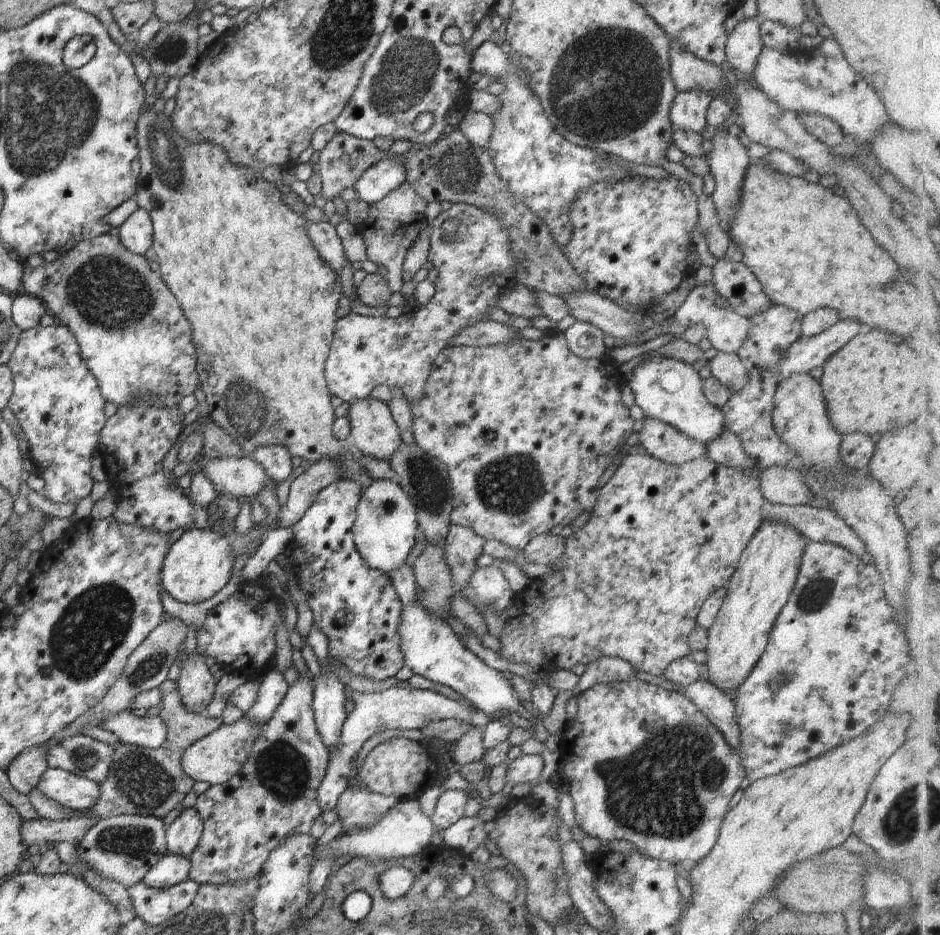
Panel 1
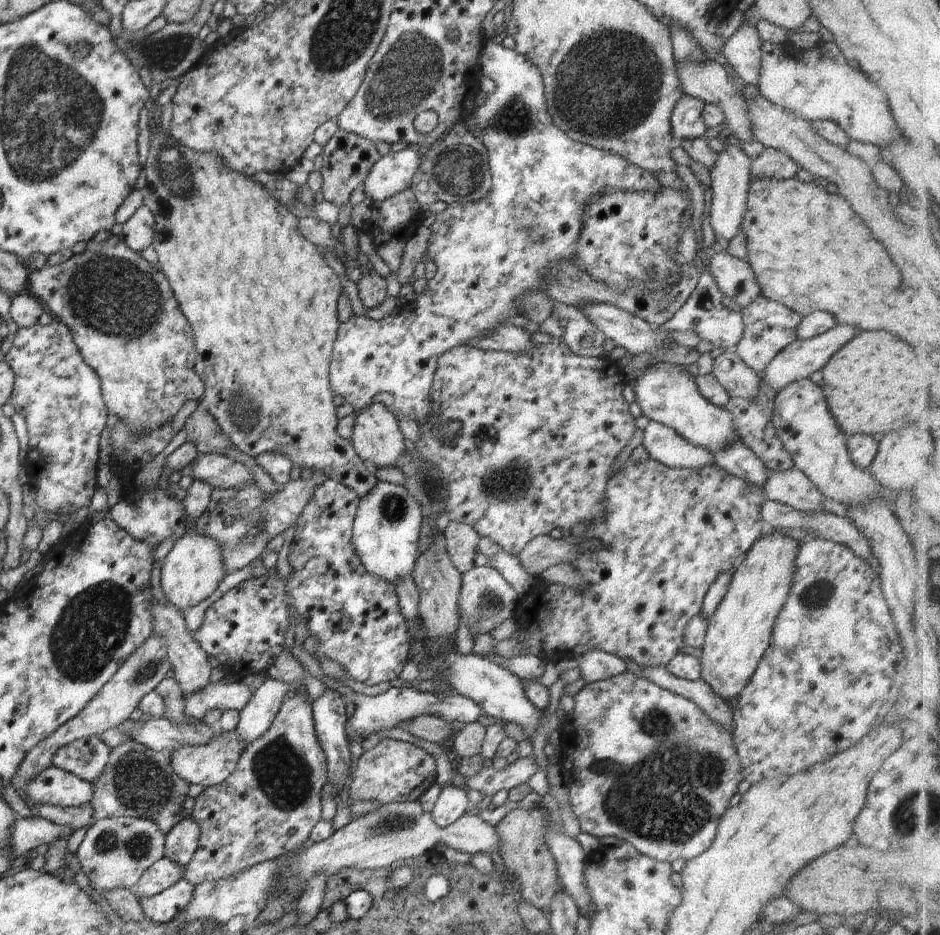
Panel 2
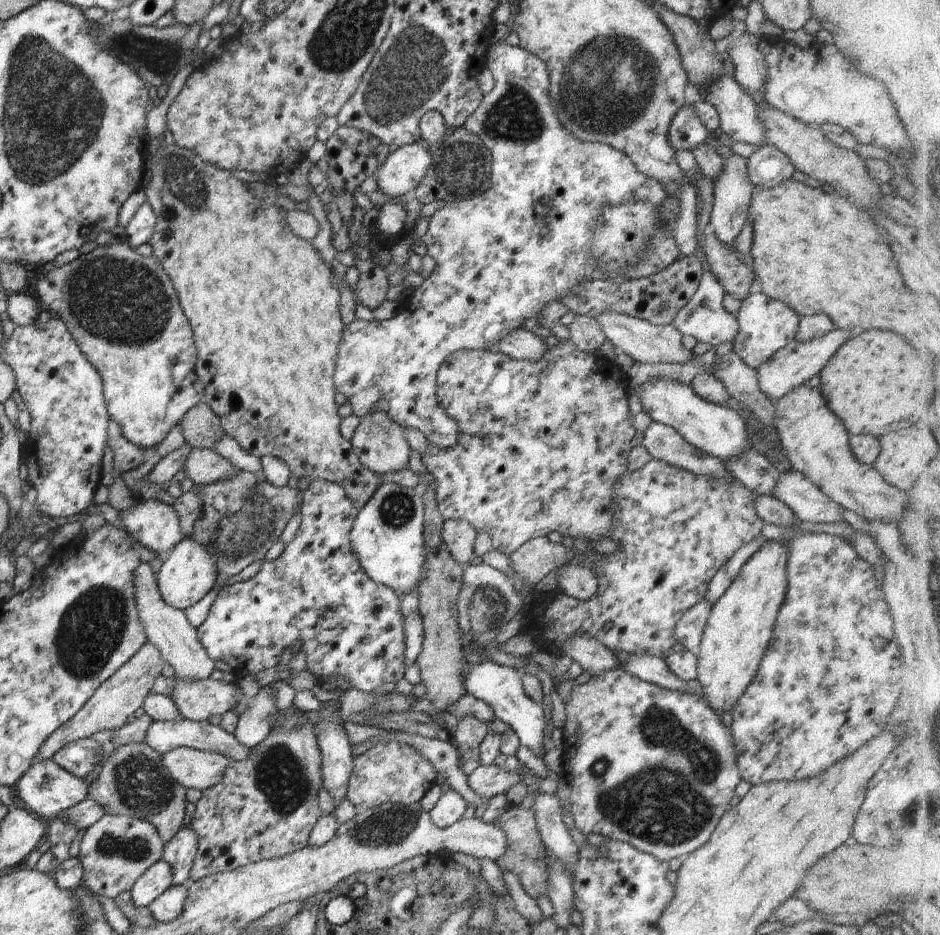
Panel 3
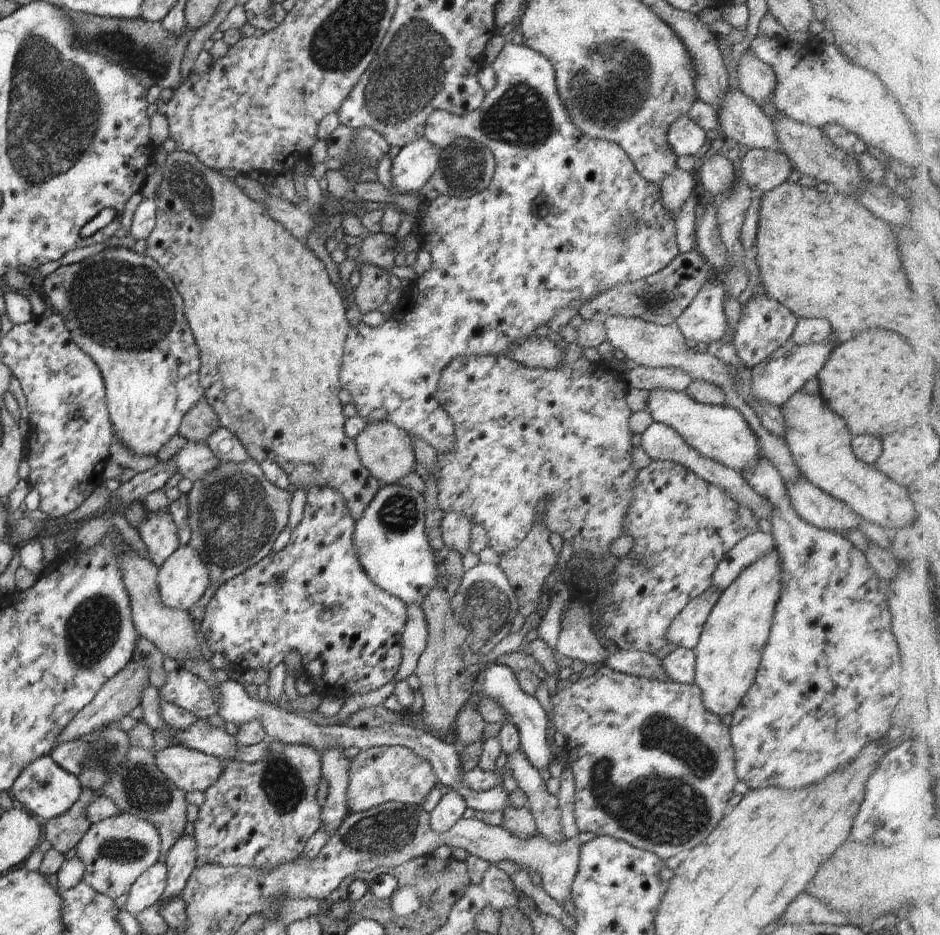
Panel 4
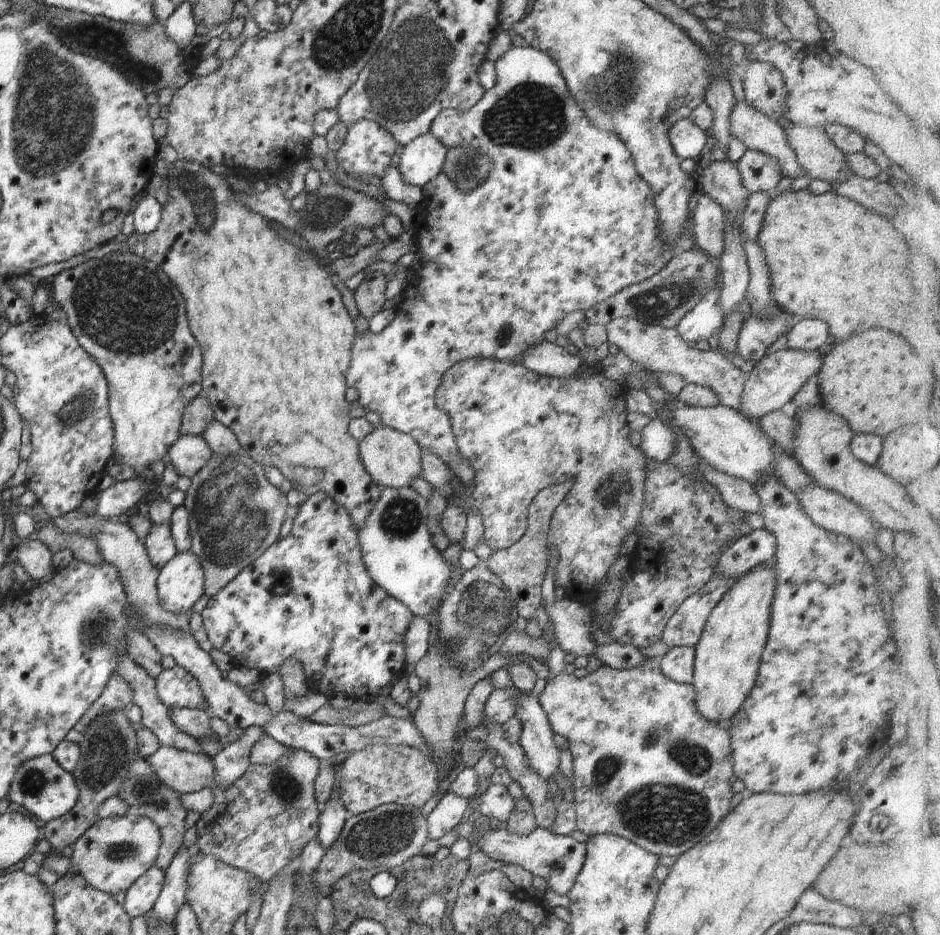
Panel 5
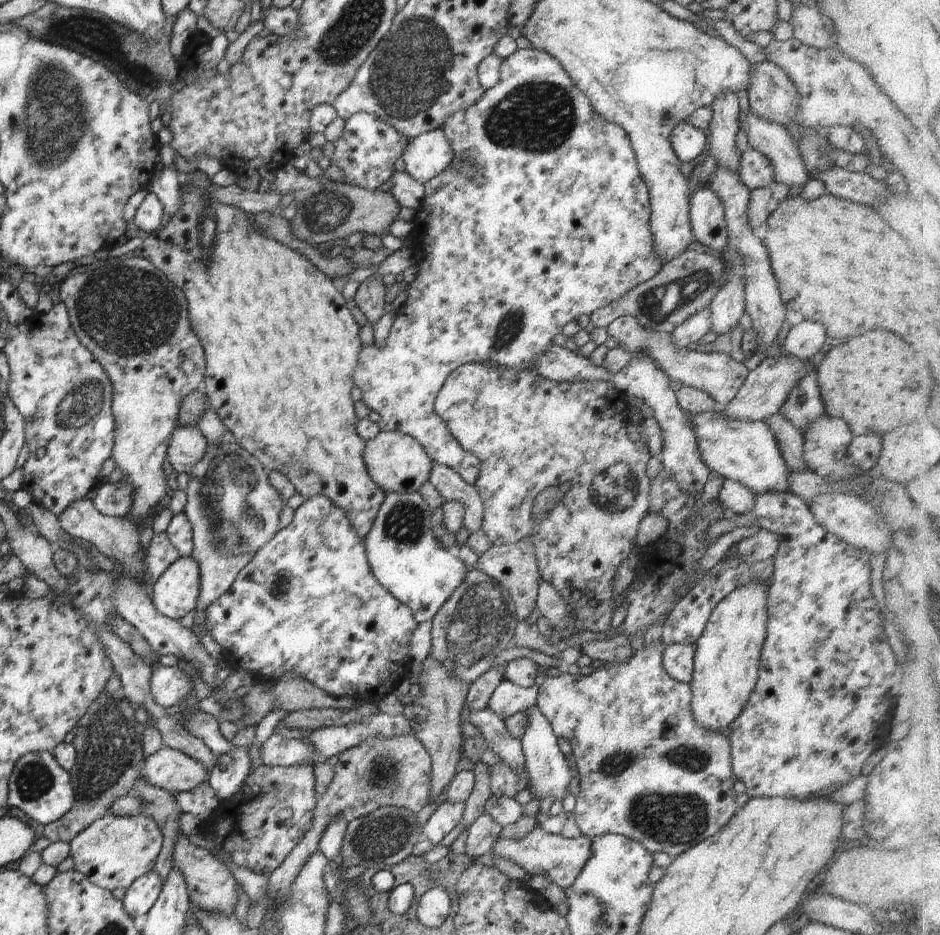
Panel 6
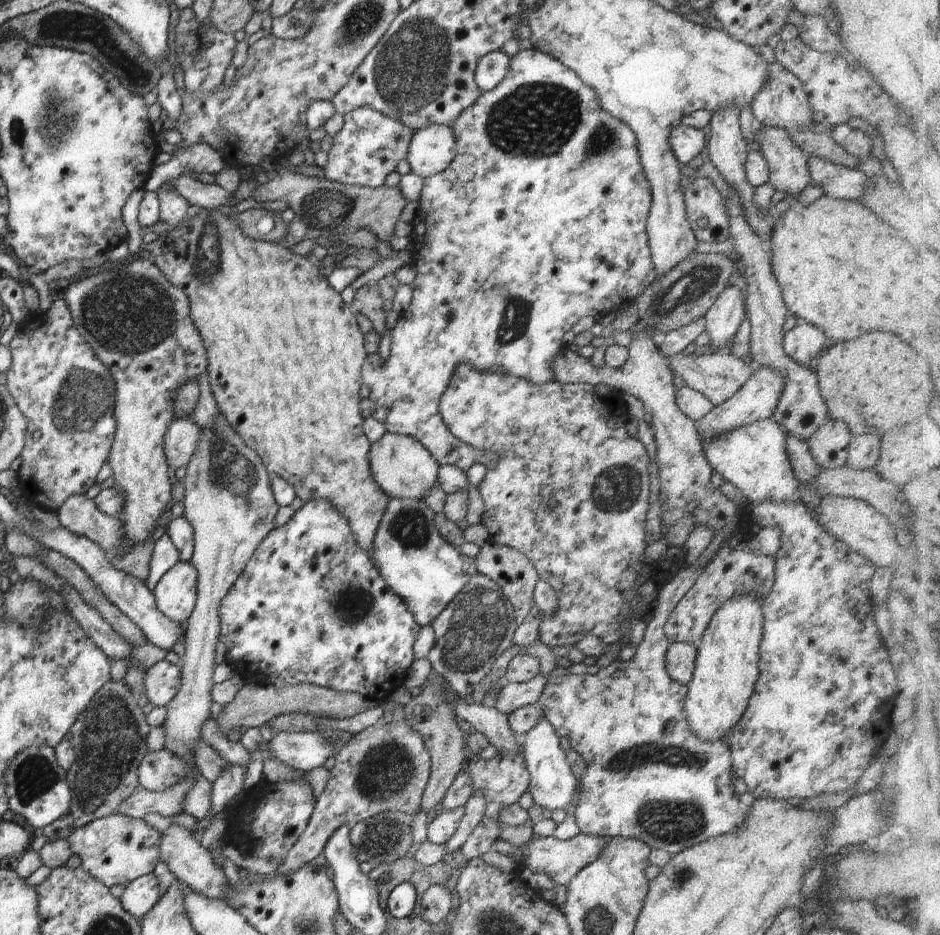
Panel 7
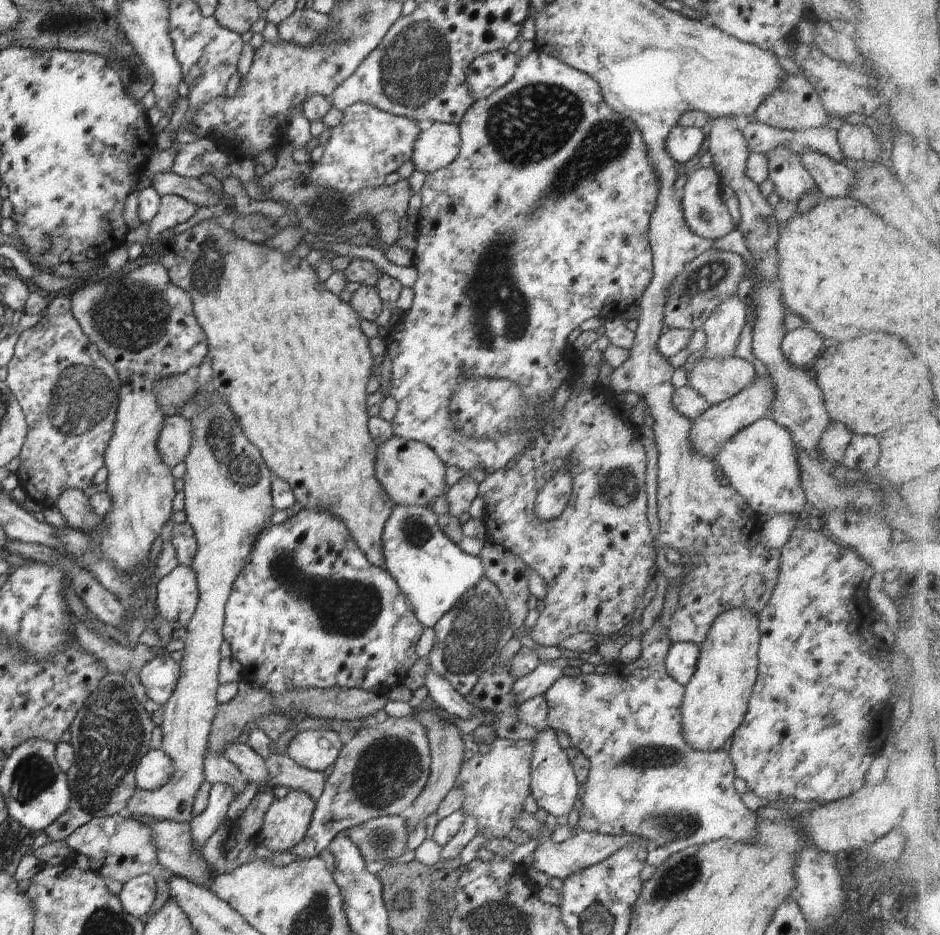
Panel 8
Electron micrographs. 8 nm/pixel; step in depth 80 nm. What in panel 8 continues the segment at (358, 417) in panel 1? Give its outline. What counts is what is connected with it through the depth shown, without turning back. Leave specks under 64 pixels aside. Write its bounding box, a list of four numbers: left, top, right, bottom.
[376,436,447,509]

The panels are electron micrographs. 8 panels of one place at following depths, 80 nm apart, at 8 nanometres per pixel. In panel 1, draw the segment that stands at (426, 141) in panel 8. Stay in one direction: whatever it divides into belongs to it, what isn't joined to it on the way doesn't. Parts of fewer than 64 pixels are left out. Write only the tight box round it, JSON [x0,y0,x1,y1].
[354,154,407,205]

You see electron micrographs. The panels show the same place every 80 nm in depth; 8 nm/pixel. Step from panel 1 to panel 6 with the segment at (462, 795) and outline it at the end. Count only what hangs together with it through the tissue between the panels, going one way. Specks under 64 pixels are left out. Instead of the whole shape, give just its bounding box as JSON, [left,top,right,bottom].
[422,799,465,845]

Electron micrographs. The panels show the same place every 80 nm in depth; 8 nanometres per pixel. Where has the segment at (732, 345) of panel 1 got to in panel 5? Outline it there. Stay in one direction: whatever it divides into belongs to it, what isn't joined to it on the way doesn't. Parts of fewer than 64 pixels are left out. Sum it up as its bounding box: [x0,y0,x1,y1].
[675,288,724,342]

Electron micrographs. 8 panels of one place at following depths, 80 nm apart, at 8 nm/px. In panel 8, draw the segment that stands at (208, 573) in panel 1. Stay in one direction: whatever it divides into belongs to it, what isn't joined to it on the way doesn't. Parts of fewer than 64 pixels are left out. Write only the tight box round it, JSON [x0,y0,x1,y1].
[157,565,198,631]

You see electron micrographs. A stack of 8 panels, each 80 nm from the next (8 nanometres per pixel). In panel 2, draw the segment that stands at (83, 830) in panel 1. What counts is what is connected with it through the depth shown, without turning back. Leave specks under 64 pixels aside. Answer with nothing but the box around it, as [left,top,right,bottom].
[9,815,74,858]

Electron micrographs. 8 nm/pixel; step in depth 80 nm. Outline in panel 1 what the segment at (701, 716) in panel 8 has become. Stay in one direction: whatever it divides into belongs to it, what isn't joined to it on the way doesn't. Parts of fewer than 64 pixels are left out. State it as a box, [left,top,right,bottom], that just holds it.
[705,518,806,692]

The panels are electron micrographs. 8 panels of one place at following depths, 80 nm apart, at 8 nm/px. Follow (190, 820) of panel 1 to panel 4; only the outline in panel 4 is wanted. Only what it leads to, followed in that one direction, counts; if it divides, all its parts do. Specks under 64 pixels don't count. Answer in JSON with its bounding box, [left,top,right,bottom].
[158,835,197,903]

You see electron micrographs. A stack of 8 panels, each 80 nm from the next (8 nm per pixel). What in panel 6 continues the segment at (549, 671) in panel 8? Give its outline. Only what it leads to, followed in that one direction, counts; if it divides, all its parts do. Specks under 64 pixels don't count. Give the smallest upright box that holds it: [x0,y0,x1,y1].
[487,678,539,720]

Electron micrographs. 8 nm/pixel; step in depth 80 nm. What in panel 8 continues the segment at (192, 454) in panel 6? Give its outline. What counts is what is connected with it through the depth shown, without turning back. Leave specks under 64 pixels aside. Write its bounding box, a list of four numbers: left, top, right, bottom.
[156,415,192,469]

